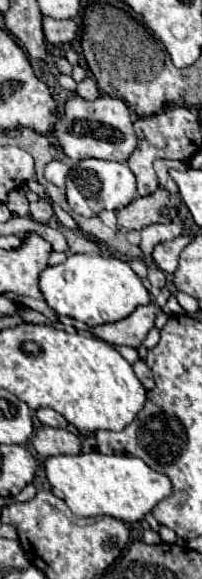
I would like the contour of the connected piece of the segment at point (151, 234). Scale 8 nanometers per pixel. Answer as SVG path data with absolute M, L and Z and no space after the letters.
M150 224L150 226L142 228L140 234L142 234L140 248L146 254L146 258L152 260L154 246L160 242L166 242L166 240L174 240L176 236L182 236L184 226L182 224Z

